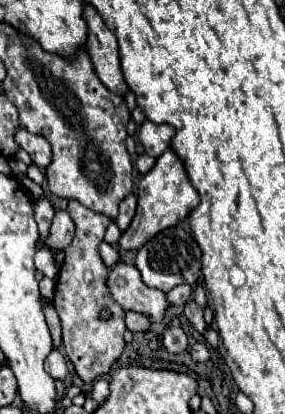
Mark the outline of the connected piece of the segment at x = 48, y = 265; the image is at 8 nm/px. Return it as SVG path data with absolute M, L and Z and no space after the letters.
M38 244L38 250L36 250L36 256L34 256L34 264L36 264L36 268L44 274L44 276L48 276L48 278L56 278L56 274L58 274L58 268L56 268L56 264L54 264L54 258L52 258L52 252L48 250L48 248L44 248L42 244Z

